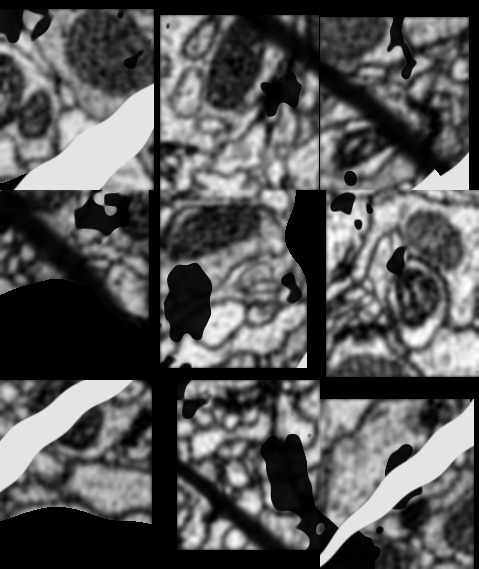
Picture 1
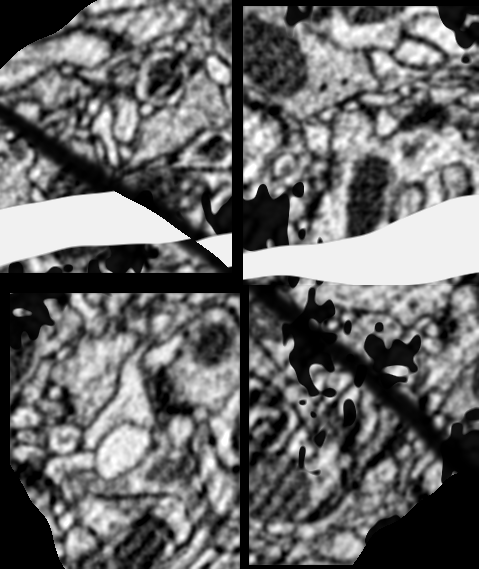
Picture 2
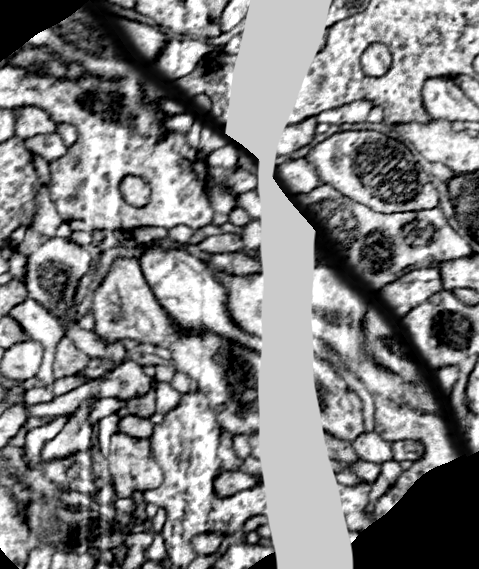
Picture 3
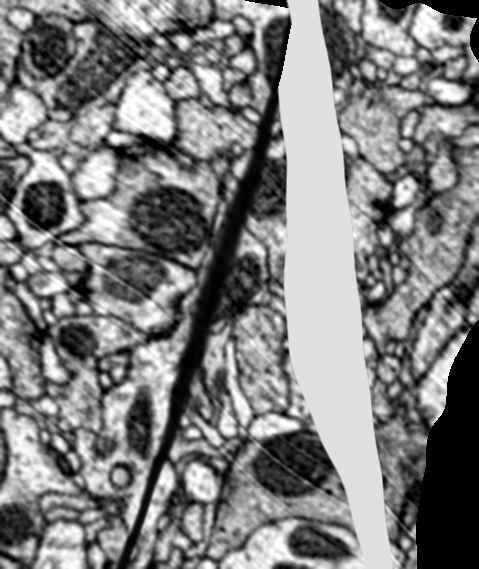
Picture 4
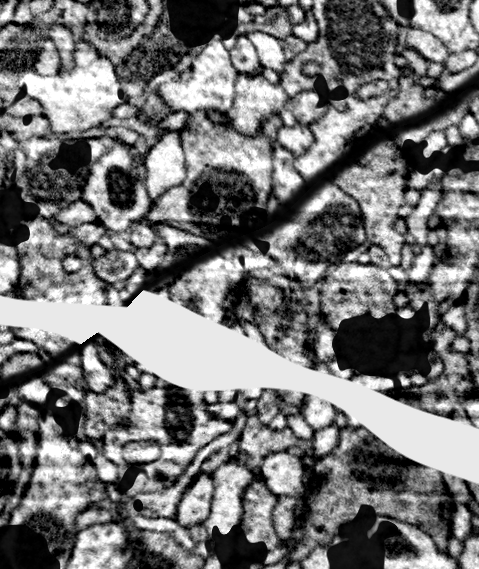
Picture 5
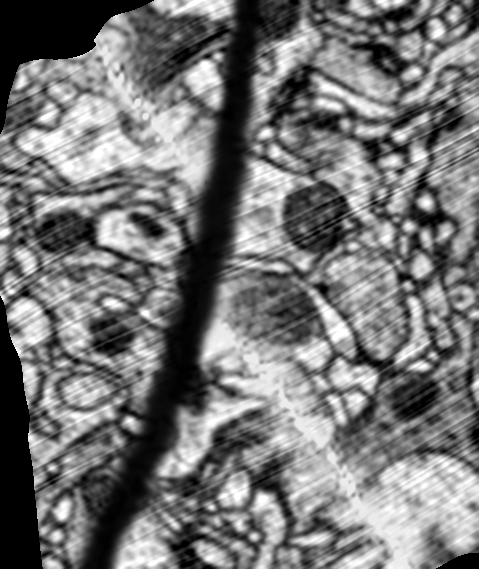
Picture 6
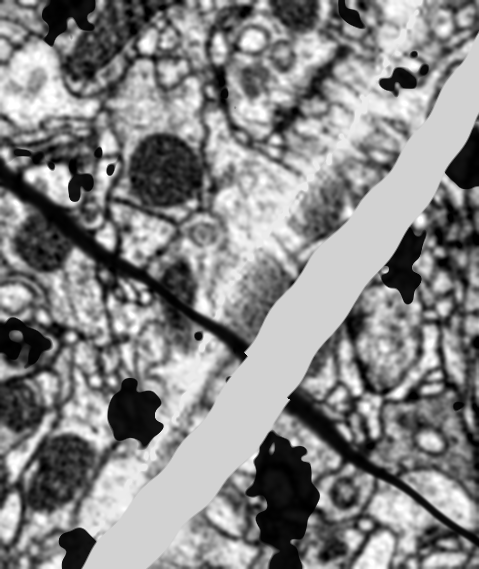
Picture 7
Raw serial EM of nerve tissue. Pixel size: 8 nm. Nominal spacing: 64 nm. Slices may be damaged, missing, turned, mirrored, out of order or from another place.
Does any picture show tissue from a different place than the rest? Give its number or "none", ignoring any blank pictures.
3

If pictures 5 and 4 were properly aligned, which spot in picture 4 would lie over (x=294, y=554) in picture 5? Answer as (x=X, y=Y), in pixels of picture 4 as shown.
(x=207, y=555)

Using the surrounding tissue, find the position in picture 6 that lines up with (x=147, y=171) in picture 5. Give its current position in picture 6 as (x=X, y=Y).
(x=182, y=209)

